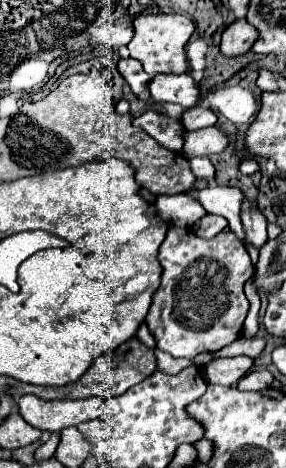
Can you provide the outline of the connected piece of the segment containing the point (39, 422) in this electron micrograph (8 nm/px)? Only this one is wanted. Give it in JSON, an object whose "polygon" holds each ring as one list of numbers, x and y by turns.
{"polygon":[[23,395,17,401,17,405,21,417,29,425,51,433,59,433,65,427,79,425,83,421,91,421,107,413,107,405,99,397,89,397,79,401,73,399,43,401,37,395]]}

